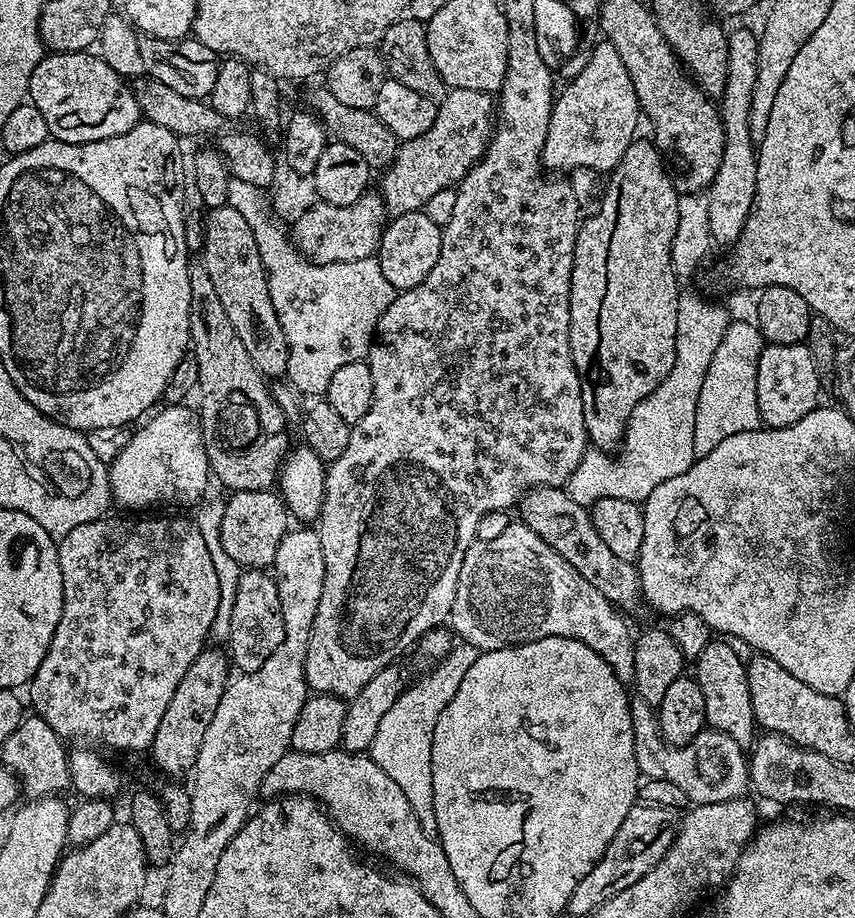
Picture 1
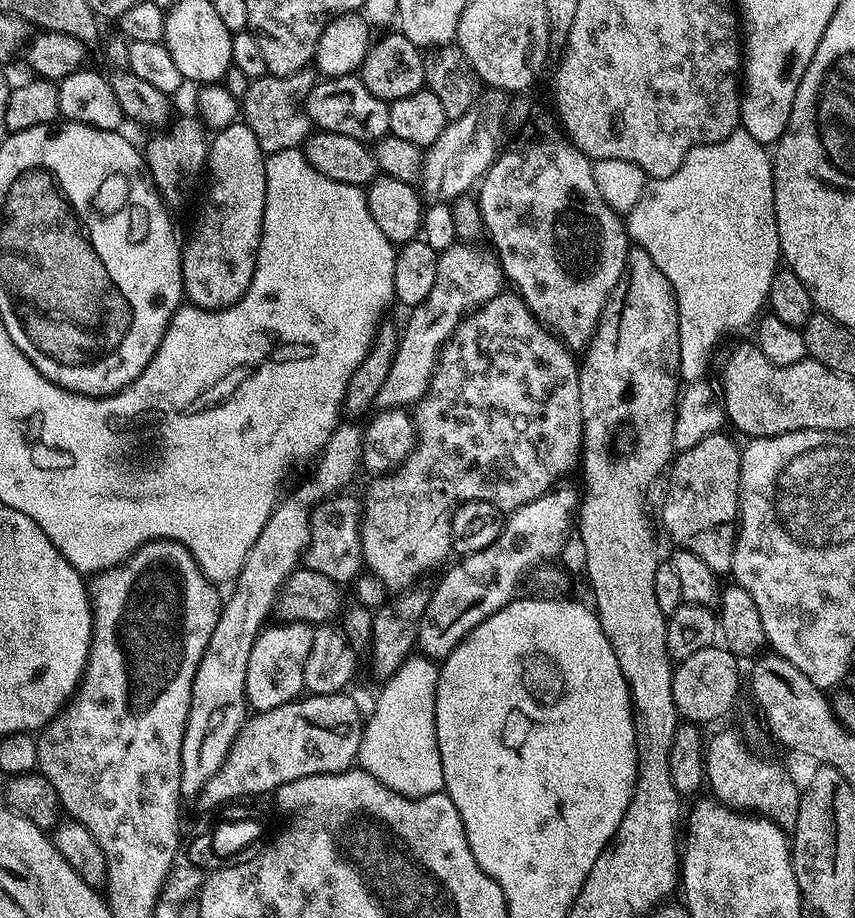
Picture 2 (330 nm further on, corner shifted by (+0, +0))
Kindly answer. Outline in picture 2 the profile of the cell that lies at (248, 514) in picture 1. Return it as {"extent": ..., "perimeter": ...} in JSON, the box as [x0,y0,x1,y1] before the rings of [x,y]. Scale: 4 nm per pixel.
{"extent":[302,494,364,586],"perimeter":[[[337,494],[321,500],[313,507],[309,517],[310,536],[308,548],[302,557],[303,567],[318,574],[326,574],[334,583],[347,586],[364,568],[364,555],[360,545],[360,517],[362,504],[359,499],[348,494]]]}

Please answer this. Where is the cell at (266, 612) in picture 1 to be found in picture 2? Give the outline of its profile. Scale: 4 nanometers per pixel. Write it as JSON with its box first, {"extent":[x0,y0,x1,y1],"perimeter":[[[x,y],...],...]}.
{"extent":[244,622,313,712],"perimeter":[[[280,622],[275,626],[277,628],[265,627],[254,642],[254,650],[250,650],[244,693],[248,695],[249,705],[256,712],[274,710],[278,706],[289,704],[305,691],[304,667],[312,649],[313,625]]]}

